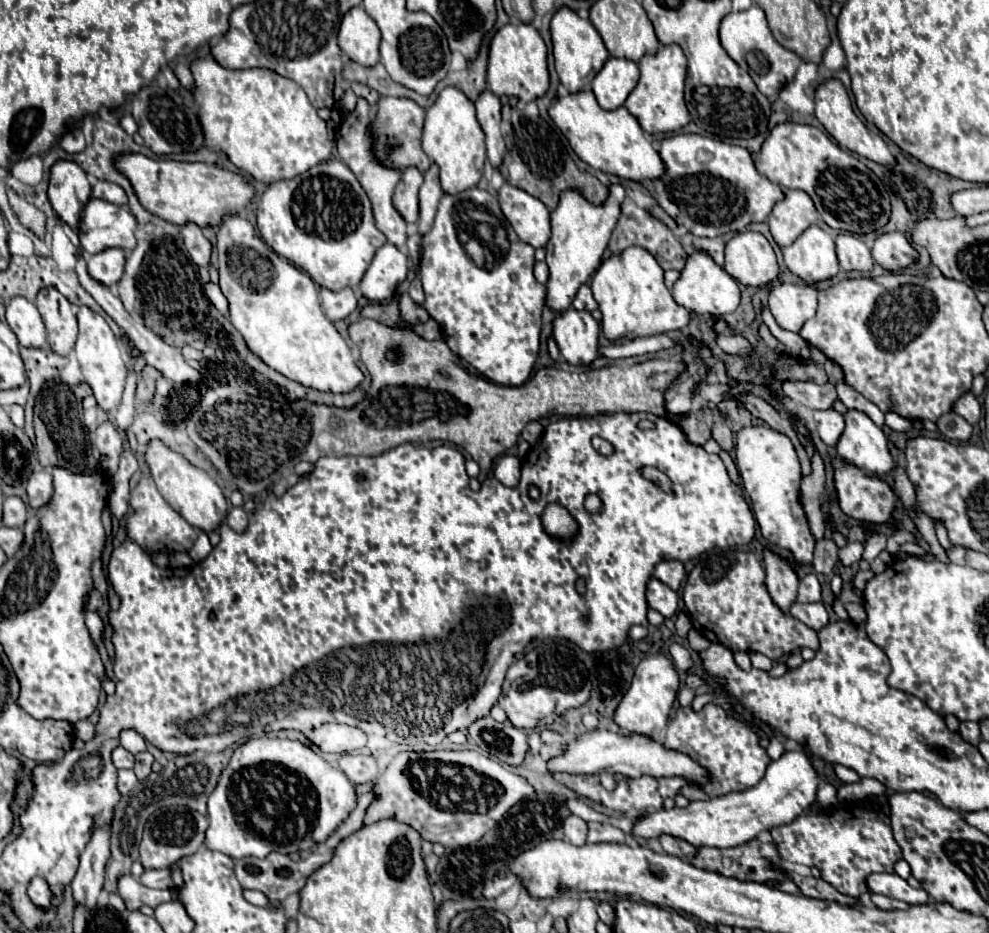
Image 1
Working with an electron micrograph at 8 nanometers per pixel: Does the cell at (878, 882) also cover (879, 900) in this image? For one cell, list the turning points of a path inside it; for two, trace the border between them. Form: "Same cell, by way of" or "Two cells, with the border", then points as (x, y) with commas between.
Two cells, with the border (871, 893), (886, 895), (892, 897), (893, 899), (904, 901), (905, 903), (908, 903), (910, 906)

